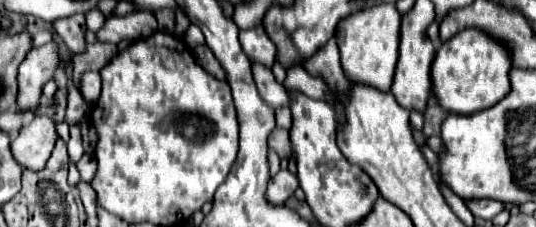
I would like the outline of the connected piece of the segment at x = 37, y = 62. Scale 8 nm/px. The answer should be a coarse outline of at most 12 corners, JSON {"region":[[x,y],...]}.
{"region":[[55,43],[35,47],[19,67],[19,109],[41,101],[61,65]]}

